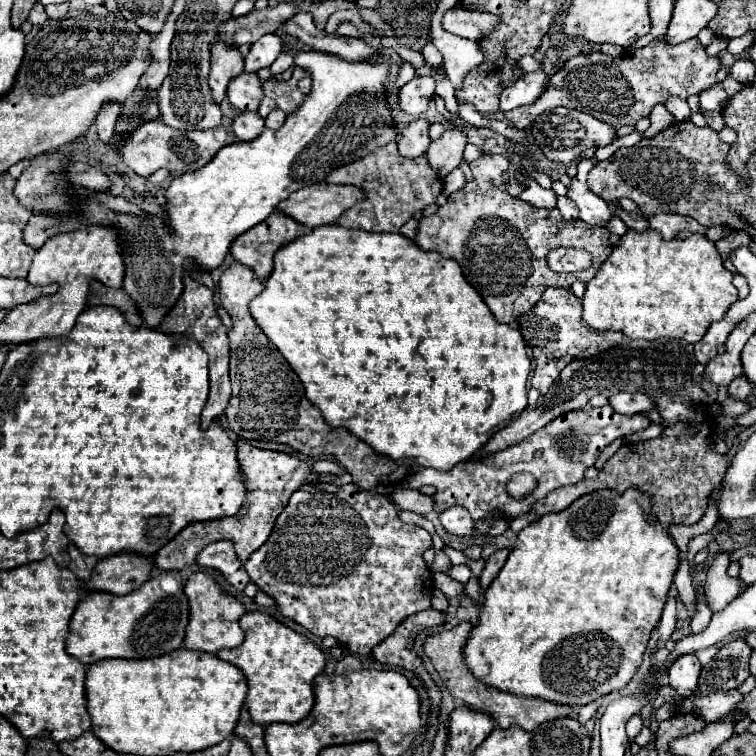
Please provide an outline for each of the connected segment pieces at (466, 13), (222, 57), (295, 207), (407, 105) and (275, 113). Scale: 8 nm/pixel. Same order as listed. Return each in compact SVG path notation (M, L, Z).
M454 7L446 11L442 19L442 27L448 33L472 39L476 43L480 43L484 35L490 35L490 31L494 31L498 25L500 25L500 19L496 19L494 15L464 9L464 7Z
M212 43L208 83L216 103L224 99L230 79L240 73L244 73L244 57L240 55L240 51L236 51L236 47L228 47L226 43Z
M322 181L292 193L278 205L278 209L298 223L314 229L334 223L348 207L354 207L358 201L364 201L362 189Z
M414 77L402 87L400 93L400 105L406 113L418 117L422 111L426 111L430 99L434 97L436 81L432 77Z
M276 107L276 109L272 109L270 115L266 117L266 127L268 127L268 129L280 129L282 123L284 123L284 119L286 119L286 113Z

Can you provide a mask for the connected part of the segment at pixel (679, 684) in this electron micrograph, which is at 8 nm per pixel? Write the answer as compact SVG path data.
M694 653L682 655L668 667L668 685L682 697L690 697L696 691L698 675L700 675L700 661Z

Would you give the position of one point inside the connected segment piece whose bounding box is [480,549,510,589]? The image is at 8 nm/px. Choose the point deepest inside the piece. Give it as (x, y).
(496, 562)

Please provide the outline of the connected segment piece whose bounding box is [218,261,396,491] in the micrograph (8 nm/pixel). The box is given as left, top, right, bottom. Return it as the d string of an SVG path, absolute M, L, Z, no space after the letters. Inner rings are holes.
M234 261L220 277L218 291L224 309L230 313L234 327L228 331L230 339L230 381L232 397L226 407L230 429L242 439L264 439L286 443L306 455L334 455L352 475L352 481L362 489L374 489L390 481L396 463L388 455L376 453L368 443L358 439L344 427L332 429L322 413L306 399L304 385L290 369L282 353L266 339L262 329L254 323L248 303L264 289L262 281L252 269Z

